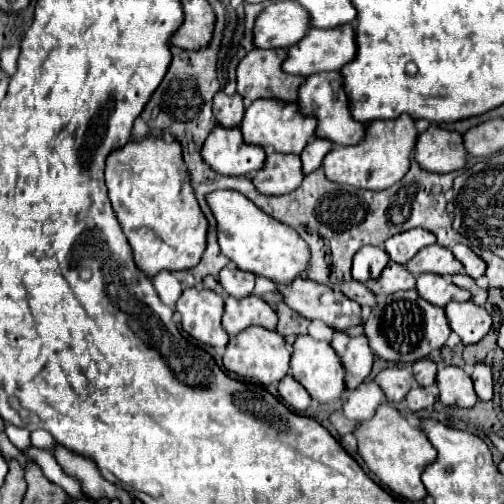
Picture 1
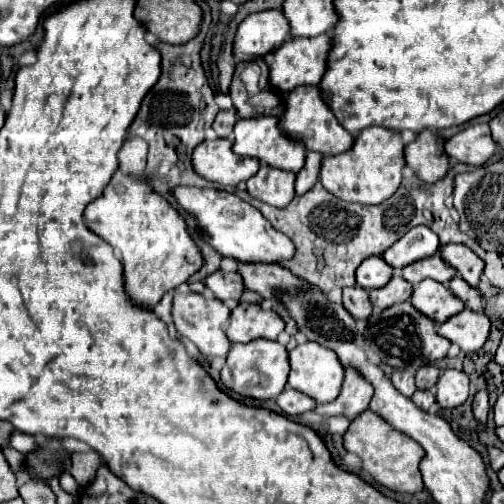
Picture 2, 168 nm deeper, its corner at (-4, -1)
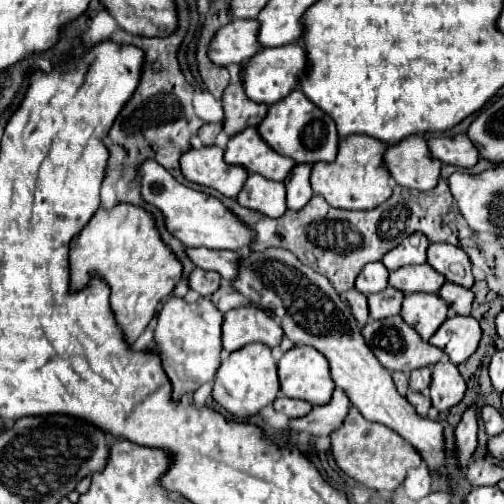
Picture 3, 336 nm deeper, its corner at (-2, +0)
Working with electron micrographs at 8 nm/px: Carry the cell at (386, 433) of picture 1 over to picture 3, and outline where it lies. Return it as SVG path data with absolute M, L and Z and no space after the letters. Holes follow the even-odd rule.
M350 406L350 412L342 426L330 434L330 450L338 468L358 484L374 488L378 492L394 492L406 478L410 468L418 468L422 458L416 448L398 436L388 426L362 418L358 408Z

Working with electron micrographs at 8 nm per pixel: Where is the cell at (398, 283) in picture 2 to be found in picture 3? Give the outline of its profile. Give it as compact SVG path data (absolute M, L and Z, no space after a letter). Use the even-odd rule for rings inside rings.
M388 286L386 290L382 290L378 294L370 294L368 296L370 318L378 320L378 318L390 318L390 316L398 314L400 306L402 306L402 298L404 298L404 294L392 286Z

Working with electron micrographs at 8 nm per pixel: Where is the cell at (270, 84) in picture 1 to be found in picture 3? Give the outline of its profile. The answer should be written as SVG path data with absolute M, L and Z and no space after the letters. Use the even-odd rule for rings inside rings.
M232 82L222 96L222 108L224 108L224 132L228 136L240 134L244 128L250 126L258 126L262 122L262 118L266 116L268 106L262 104L254 104L246 98L240 82Z

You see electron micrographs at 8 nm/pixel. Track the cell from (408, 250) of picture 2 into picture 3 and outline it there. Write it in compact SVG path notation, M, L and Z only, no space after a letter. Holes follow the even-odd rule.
M412 234L400 246L390 250L382 258L382 264L388 270L396 270L396 268L410 266L410 264L424 264L426 262L426 248L428 248L428 244L430 242L428 242L428 238L424 234Z

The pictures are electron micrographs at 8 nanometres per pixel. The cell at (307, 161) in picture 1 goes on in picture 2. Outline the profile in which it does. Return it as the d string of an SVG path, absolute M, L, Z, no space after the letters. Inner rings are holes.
M308 151L304 167L296 175L296 195L304 195L308 189L314 187L314 183L318 181L318 175L320 175L320 163L322 163L322 155Z

